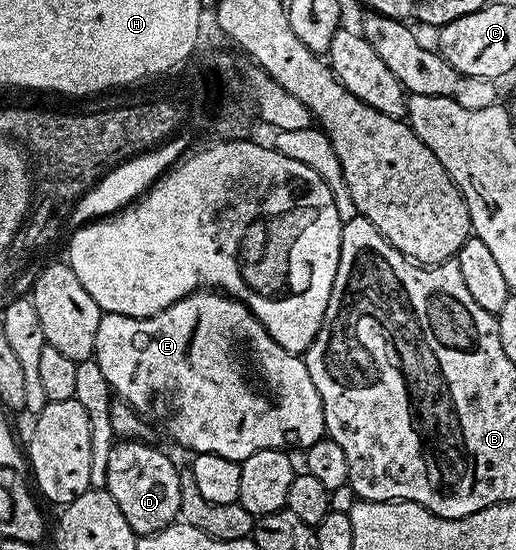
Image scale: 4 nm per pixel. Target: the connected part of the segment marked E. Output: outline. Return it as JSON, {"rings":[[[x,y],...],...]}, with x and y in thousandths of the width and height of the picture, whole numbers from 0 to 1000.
{"rings":[[[384,527],[372,531],[368,538],[357,538],[347,549],[339,549],[331,556],[324,556],[324,564],[316,564],[308,571],[298,575],[240,575],[238,571],[223,571],[221,567],[207,567],[198,573],[192,585],[192,600],[184,600],[184,629],[180,631],[178,653],[192,658],[192,673],[200,673],[200,687],[207,687],[213,705],[240,733],[254,736],[260,745],[273,756],[281,758],[283,765],[295,767],[298,773],[314,771],[320,776],[320,785],[335,800],[345,800],[359,815],[368,815],[368,824],[388,825],[393,822],[407,822],[417,825],[424,833],[448,833],[455,838],[471,838],[479,833],[486,833],[486,825],[494,825],[502,818],[517,818],[519,815],[543,815],[547,818],[589,818],[601,815],[610,804],[618,804],[632,791],[630,784],[630,755],[626,753],[626,738],[622,736],[622,725],[618,716],[610,709],[610,695],[603,695],[603,680],[595,680],[595,665],[589,653],[581,645],[558,640],[548,629],[541,629],[533,622],[533,615],[525,615],[525,607],[517,607],[517,600],[496,582],[490,575],[490,565],[475,553],[469,553],[463,545],[453,545],[448,538],[438,538],[434,531],[426,527]]]}

